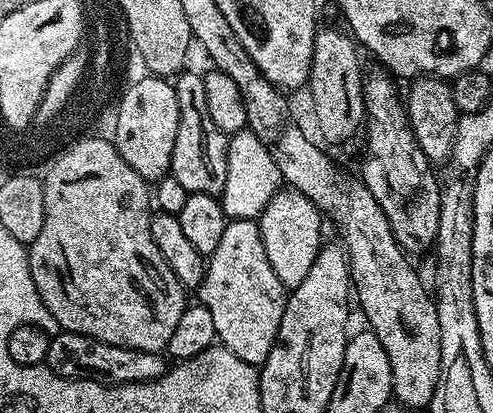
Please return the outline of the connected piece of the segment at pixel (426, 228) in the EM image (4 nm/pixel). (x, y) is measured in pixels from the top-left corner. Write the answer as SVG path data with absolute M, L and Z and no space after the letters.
M367 77L362 83L364 88L364 100L366 101L366 120L364 123L364 135L366 134L366 155L362 158L362 172L360 179L372 192L384 215L388 218L388 224L395 234L395 238L407 255L422 254L426 249L433 247L438 241L438 229L440 228L440 196L442 186L440 178L434 175L435 167L428 156L421 151L420 144L414 139L413 130L407 118L407 107L403 99L398 99L398 90L394 87L395 79Z

